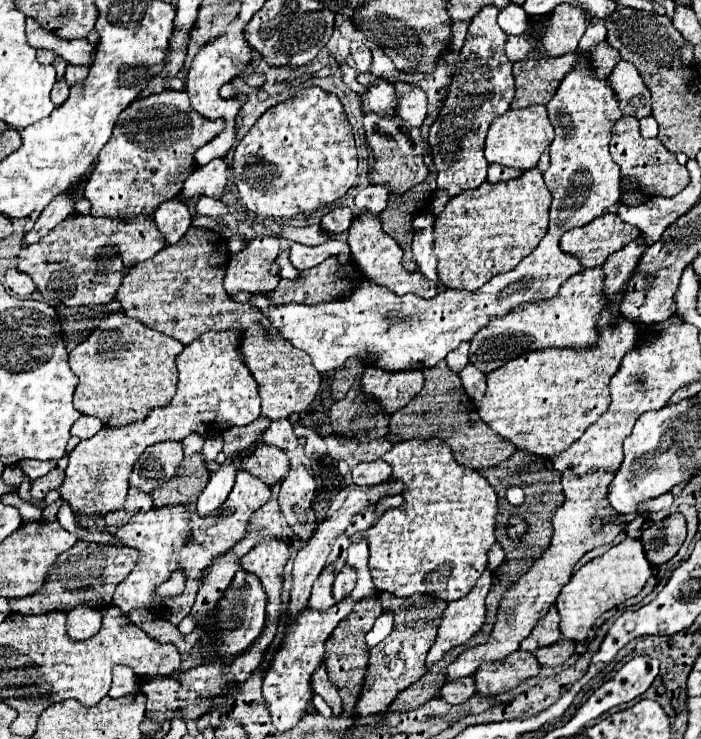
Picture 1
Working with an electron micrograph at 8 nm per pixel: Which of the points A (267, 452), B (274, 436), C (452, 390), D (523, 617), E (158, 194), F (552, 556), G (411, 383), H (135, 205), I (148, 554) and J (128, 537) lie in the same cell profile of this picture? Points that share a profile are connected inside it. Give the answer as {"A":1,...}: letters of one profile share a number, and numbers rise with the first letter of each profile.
{"A":1,"B":2,"C":3,"D":4,"E":5,"F":4,"G":6,"H":5,"I":7,"J":7}

